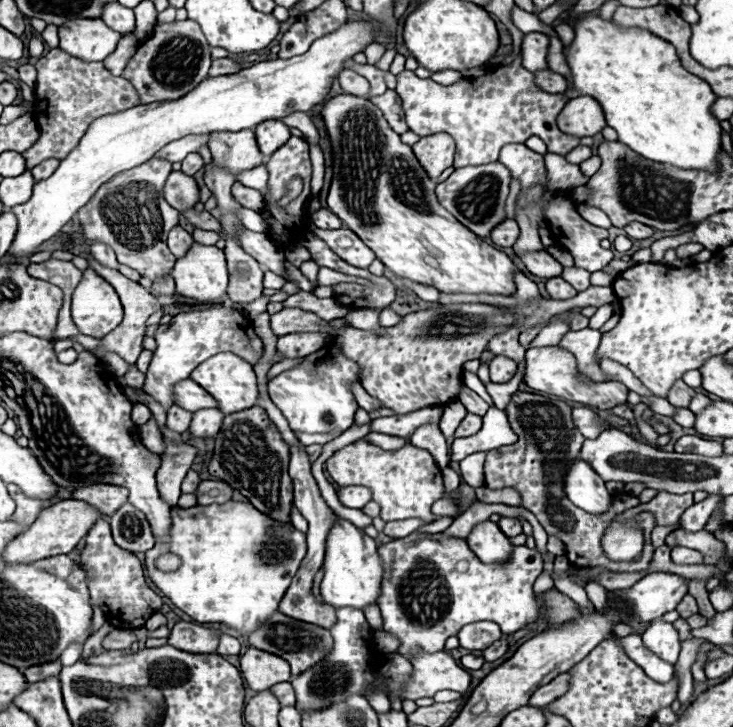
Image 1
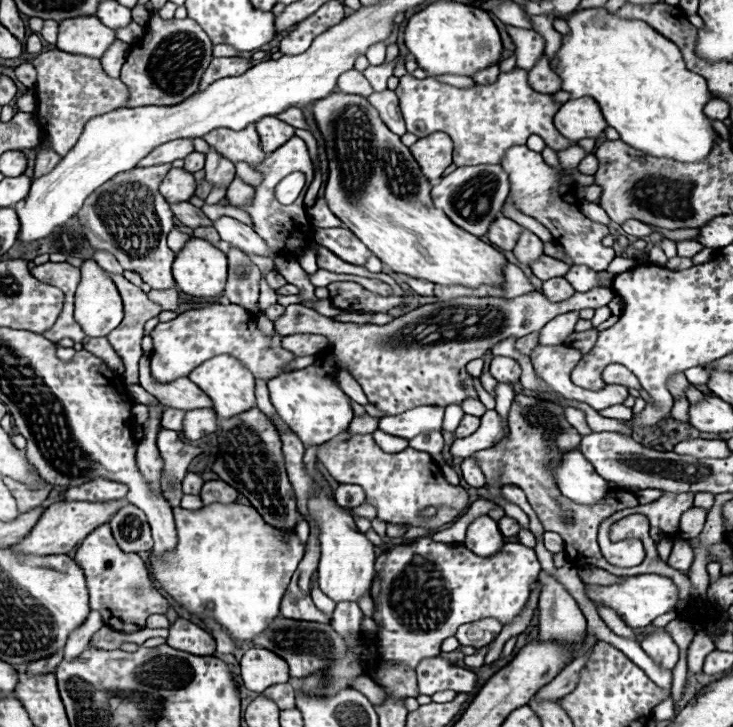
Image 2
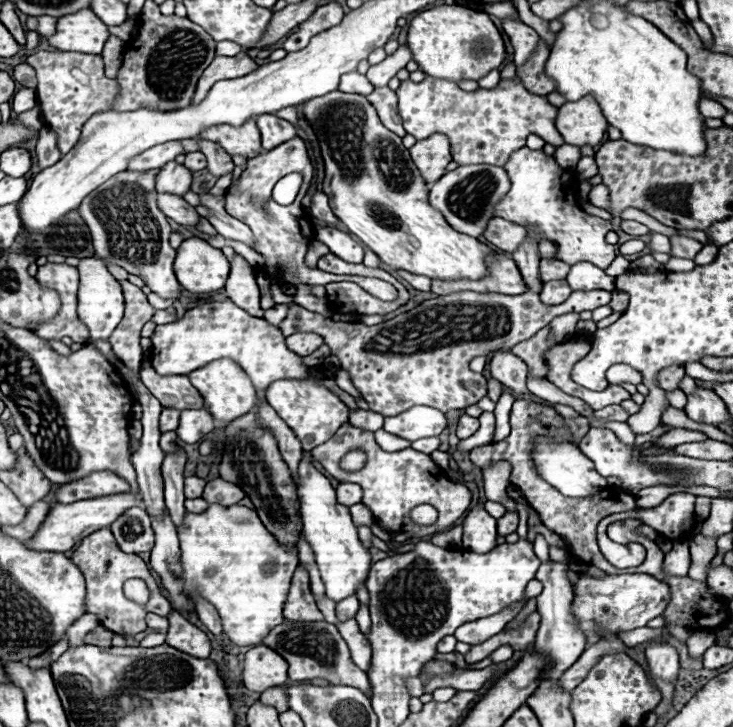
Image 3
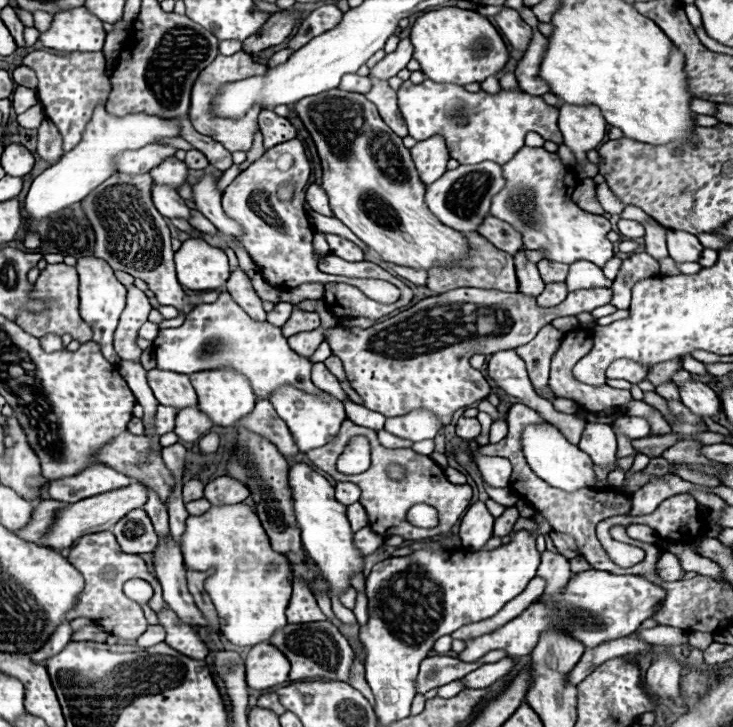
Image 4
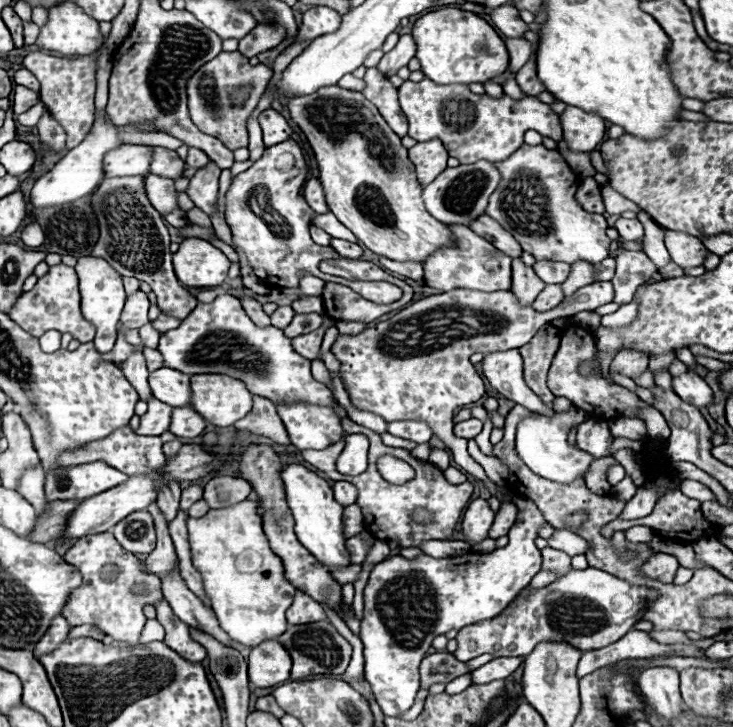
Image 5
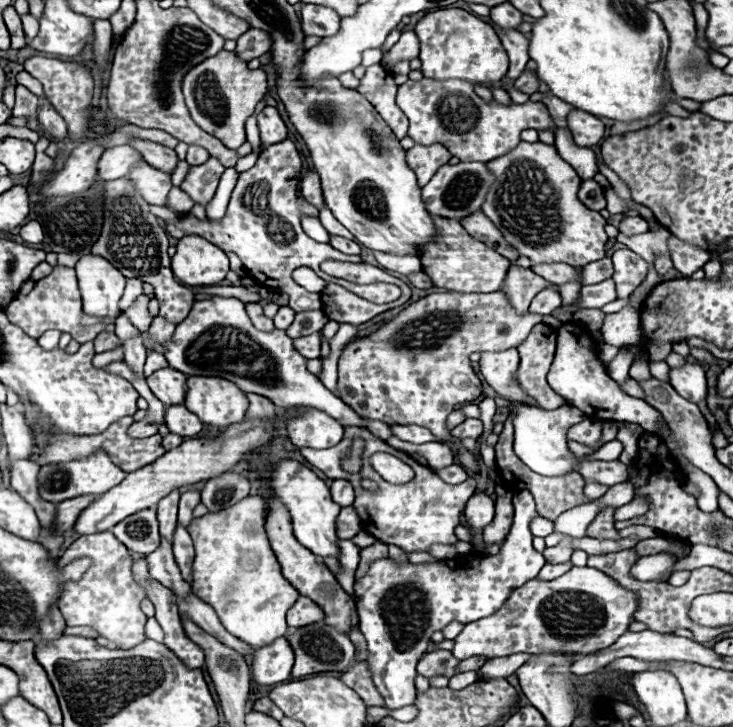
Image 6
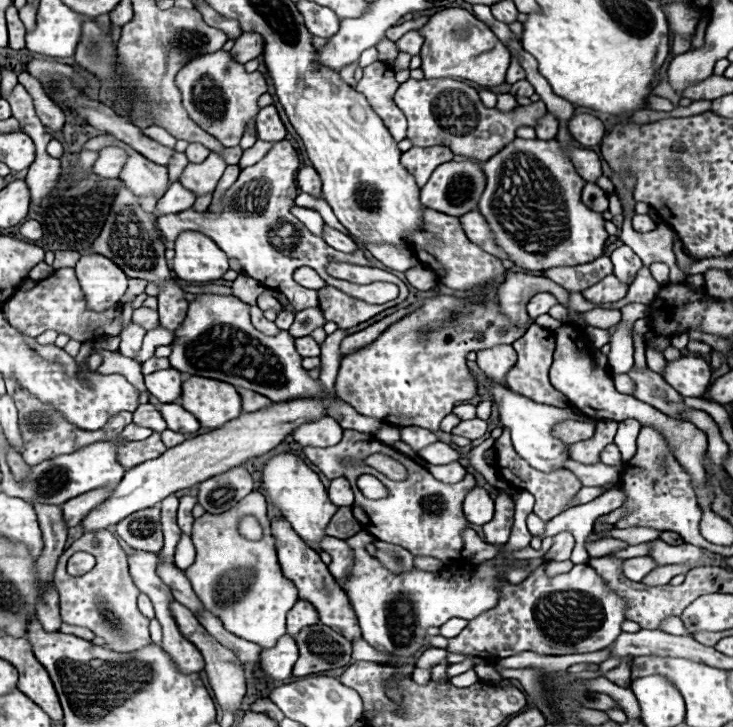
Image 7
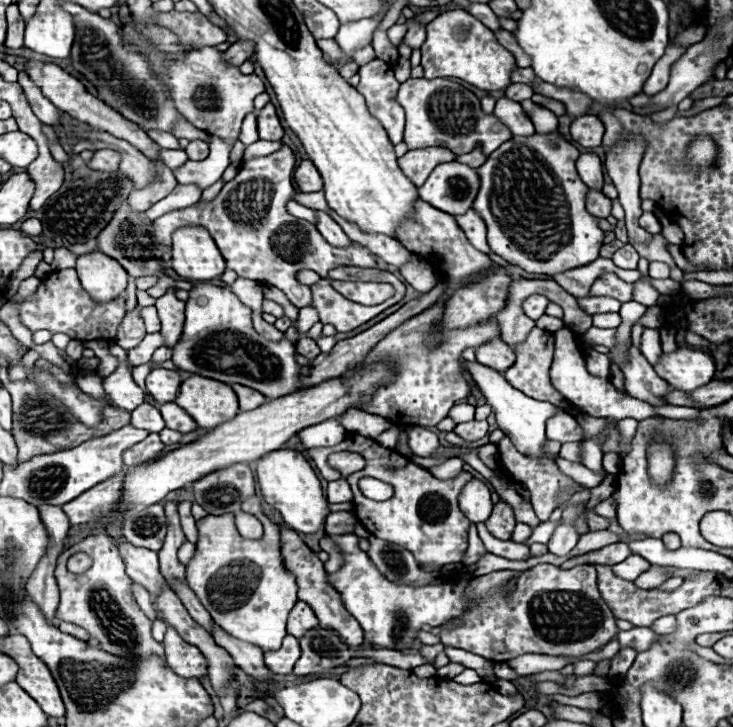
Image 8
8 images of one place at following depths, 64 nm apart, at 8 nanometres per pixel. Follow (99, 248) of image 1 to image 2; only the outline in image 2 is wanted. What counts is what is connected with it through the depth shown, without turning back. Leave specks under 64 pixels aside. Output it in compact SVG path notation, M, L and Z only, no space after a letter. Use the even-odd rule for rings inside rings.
M94 252L94 258L98 260L98 264L106 270L106 272L110 272L110 274L124 274L124 268L120 268L120 264L116 262L116 258L112 256L112 254L108 254L108 252Z

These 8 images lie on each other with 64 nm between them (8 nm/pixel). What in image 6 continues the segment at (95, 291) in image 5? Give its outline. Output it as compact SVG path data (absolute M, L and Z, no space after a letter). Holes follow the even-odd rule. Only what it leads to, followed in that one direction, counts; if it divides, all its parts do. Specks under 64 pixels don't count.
M82 256L76 264L84 312L90 316L118 318L118 300L124 294L126 278L102 256ZM100 332L100 336L94 340L96 352L108 352L120 346L120 338L114 332Z

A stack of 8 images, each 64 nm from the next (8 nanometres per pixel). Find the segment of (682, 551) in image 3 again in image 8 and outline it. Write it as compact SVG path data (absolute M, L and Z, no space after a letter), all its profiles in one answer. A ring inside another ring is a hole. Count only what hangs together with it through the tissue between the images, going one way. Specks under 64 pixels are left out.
M628 556L624 562L620 562L620 564L616 564L616 566L612 566L612 572L618 576L618 578L622 578L622 580L630 580L630 582L634 582L642 572L646 572L648 570L648 560L644 560L642 556Z

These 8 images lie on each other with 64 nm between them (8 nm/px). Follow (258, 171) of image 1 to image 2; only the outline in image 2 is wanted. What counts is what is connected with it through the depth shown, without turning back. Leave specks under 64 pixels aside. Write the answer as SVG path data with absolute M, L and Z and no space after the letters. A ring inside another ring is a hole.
M246 162L236 164L236 174L238 174L246 184L250 184L250 186L254 186L254 184L260 182L260 174L258 174L256 170L252 170Z

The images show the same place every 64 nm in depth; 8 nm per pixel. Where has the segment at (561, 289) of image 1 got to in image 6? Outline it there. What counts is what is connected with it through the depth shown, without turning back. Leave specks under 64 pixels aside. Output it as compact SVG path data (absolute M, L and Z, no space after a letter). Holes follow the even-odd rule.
M546 288L544 292L536 294L536 298L530 304L530 312L532 314L550 314L554 308L562 306L562 298L558 292Z

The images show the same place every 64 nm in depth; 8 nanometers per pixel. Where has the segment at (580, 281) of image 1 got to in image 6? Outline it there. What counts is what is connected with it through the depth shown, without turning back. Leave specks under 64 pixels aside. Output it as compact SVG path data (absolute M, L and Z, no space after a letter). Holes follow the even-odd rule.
M572 282L572 284L560 286L560 296L562 296L562 304L564 306L574 304L578 300L578 296L580 296L580 284L578 282Z

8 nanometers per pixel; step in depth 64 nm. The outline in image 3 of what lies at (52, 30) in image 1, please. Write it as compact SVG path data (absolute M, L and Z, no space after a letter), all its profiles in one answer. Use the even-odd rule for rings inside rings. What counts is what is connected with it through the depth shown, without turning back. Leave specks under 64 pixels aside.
M38 16L38 28L36 30L38 30L40 36L48 38L54 28L56 28L56 18L52 18L52 16Z

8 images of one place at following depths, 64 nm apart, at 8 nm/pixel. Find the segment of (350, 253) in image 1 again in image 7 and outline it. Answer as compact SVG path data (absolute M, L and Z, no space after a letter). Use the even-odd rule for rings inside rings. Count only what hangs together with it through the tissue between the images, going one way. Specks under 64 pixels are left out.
M324 224L324 234L322 234L322 238L324 238L332 248L336 248L336 250L340 250L340 252L354 252L354 250L358 248L356 242L352 242L352 238L348 238L346 234L342 234L342 232L326 226L326 224Z

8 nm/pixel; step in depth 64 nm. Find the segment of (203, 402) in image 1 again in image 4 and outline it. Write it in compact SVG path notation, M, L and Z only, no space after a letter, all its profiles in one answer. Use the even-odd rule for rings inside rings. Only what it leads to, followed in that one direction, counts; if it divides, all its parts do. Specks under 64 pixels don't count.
M154 368L148 372L148 384L160 404L168 404L178 410L196 406L196 392L186 374Z

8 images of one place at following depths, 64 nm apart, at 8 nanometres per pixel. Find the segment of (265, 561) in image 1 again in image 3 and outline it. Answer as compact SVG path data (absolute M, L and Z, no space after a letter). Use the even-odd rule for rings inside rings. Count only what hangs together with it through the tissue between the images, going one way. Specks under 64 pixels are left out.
M220 504L208 506L202 514L186 514L184 522L178 530L180 536L180 560L182 560L182 580L184 592L190 596L196 588L202 598L206 598L222 618L222 630L226 638L236 646L256 646L262 644L264 636L286 618L282 614L284 602L288 598L290 580L298 562L298 548L284 548L276 544L276 538L264 528L254 510L246 506L220 508Z

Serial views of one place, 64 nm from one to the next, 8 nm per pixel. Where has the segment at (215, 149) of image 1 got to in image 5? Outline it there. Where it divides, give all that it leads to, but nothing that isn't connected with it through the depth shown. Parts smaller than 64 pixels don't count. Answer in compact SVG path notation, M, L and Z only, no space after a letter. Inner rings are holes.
M220 52L214 60L210 60L208 64L204 64L202 68L198 68L194 72L194 76L188 80L186 86L186 94L188 94L188 108L190 108L190 116L192 122L204 132L210 134L218 140L222 140L222 144L230 150L248 146L248 132L246 132L246 120L250 118L250 114L254 112L258 100L262 98L268 80L272 78L272 70L264 64L258 66L250 66L248 58L244 58L240 52ZM242 86L252 86L252 90L248 92L248 98L242 106L232 106L232 94L242 88Z

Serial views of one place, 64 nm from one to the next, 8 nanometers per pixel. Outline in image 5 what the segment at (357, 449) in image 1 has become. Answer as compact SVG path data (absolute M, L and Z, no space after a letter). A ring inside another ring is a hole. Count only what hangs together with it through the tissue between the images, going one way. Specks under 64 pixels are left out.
M342 420L342 428L344 428L344 438L350 436L350 434L368 436L370 450L368 450L368 468L366 468L366 472L362 472L360 476L346 476L346 474L340 474L336 470L336 460L338 460L338 456L342 454L344 446L346 446L344 438L340 442L328 446L328 448L324 448L324 450L320 450L320 452L312 452L312 450L302 452L302 456L304 456L306 462L310 462L318 470L326 472L328 478L332 478L332 480L348 480L358 488L356 504L362 510L364 528L378 540L384 540L384 542L396 540L400 548L418 548L420 544L428 542L428 540L450 540L452 534L454 534L456 524L460 522L462 510L466 508L466 504L472 498L472 492L474 492L472 482L464 482L464 484L446 482L446 478L442 476L442 470L438 470L436 466L416 460L414 456L410 456L408 450L390 448L390 446L382 444L382 438L376 432L372 432L372 430L368 430L368 428L360 426L360 424L354 424L352 420ZM384 454L390 454L390 456L396 456L396 458L408 462L416 470L416 478L402 484L402 486L388 484L376 470L376 458L384 456ZM418 508L426 508L428 512L432 512L432 522L428 522L428 524L416 522L412 516L414 516L414 512Z

